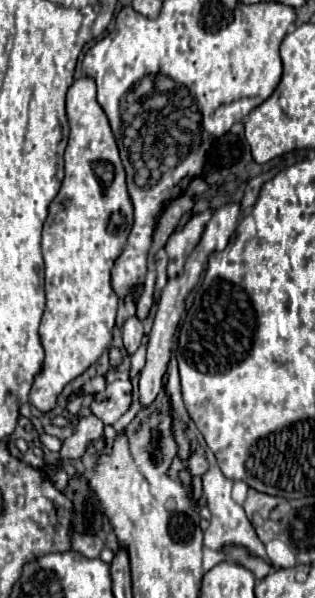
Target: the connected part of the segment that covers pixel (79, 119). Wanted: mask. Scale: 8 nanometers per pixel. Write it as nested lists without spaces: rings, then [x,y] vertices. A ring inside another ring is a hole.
[[[78,78],[66,96],[70,140],[64,154],[66,178],[48,208],[42,232],[46,270],[46,308],[40,322],[44,362],[36,374],[30,404],[50,412],[68,382],[78,378],[112,342],[118,296],[110,286],[110,270],[132,230],[132,202],[126,192],[126,174],[108,118],[96,102],[92,78]]]

